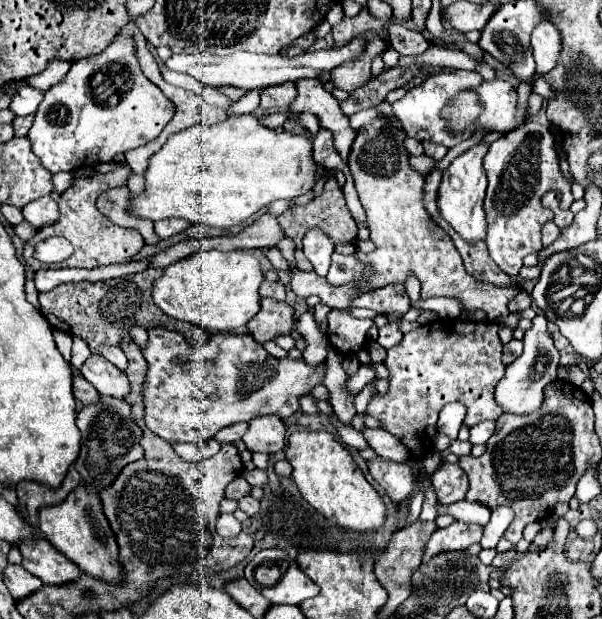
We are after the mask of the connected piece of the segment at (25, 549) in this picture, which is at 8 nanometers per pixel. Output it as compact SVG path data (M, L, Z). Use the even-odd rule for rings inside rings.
M27 538L17 546L23 556L23 568L41 578L43 584L65 584L77 580L81 574L79 566L65 558L45 538Z

